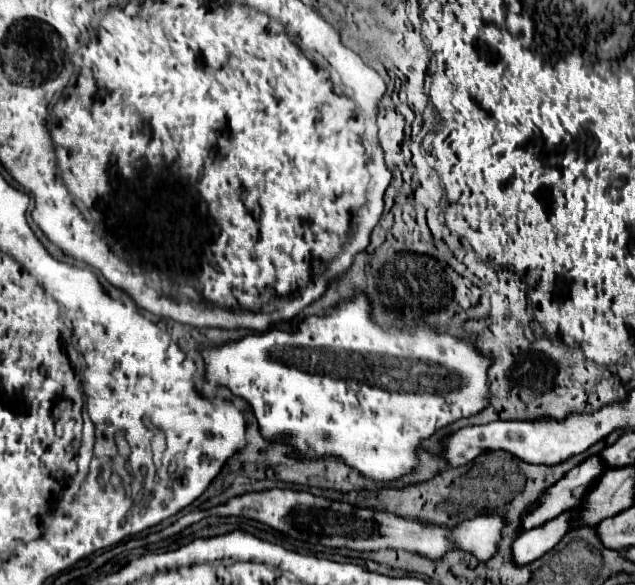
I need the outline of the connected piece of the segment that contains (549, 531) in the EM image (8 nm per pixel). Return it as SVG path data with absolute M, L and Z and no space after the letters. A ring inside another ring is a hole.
M568 510L564 514L560 514L558 518L522 532L514 542L512 542L512 558L514 564L518 566L526 566L534 560L538 560L540 556L544 556L548 550L552 550L560 538L570 530L570 520L576 514L576 510Z

